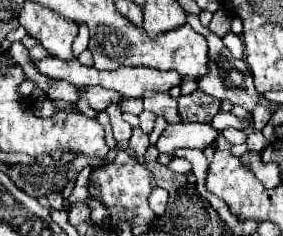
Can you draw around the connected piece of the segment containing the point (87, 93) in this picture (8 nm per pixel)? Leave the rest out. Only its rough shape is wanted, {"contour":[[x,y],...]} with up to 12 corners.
{"contour":[[80,86],[78,96],[94,110],[106,110],[122,98],[114,90]]}

